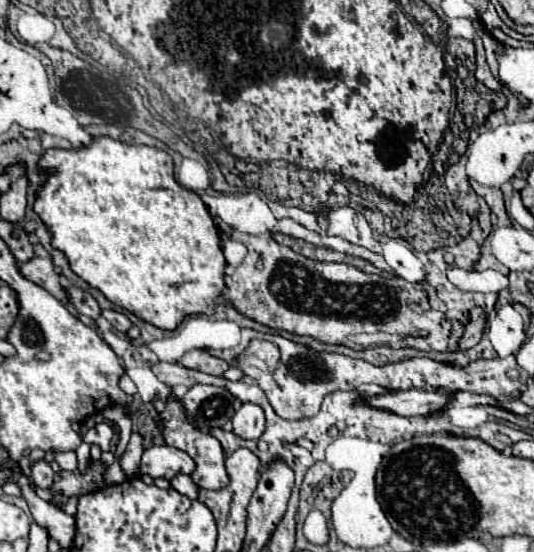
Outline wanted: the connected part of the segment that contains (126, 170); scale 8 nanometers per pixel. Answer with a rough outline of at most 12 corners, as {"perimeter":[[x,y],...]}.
{"perimeter":[[156,147],[48,149],[34,211],[138,319],[212,315],[226,261]]}

